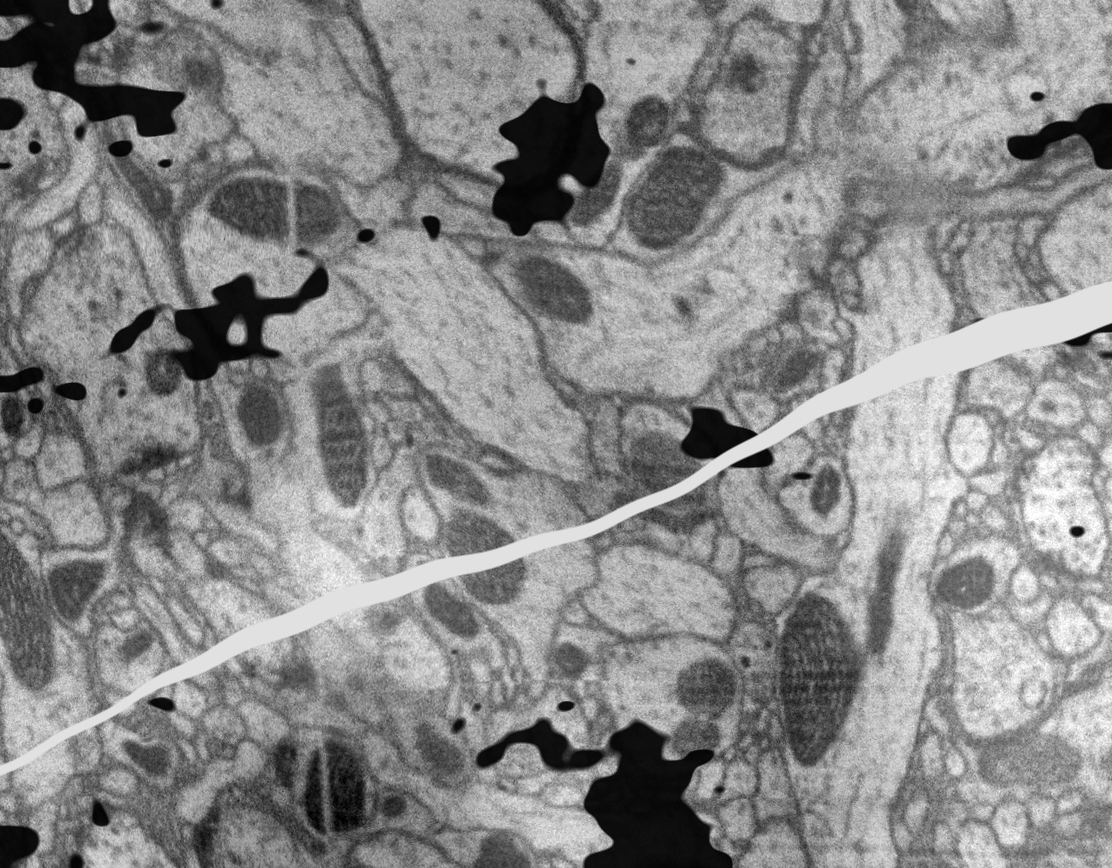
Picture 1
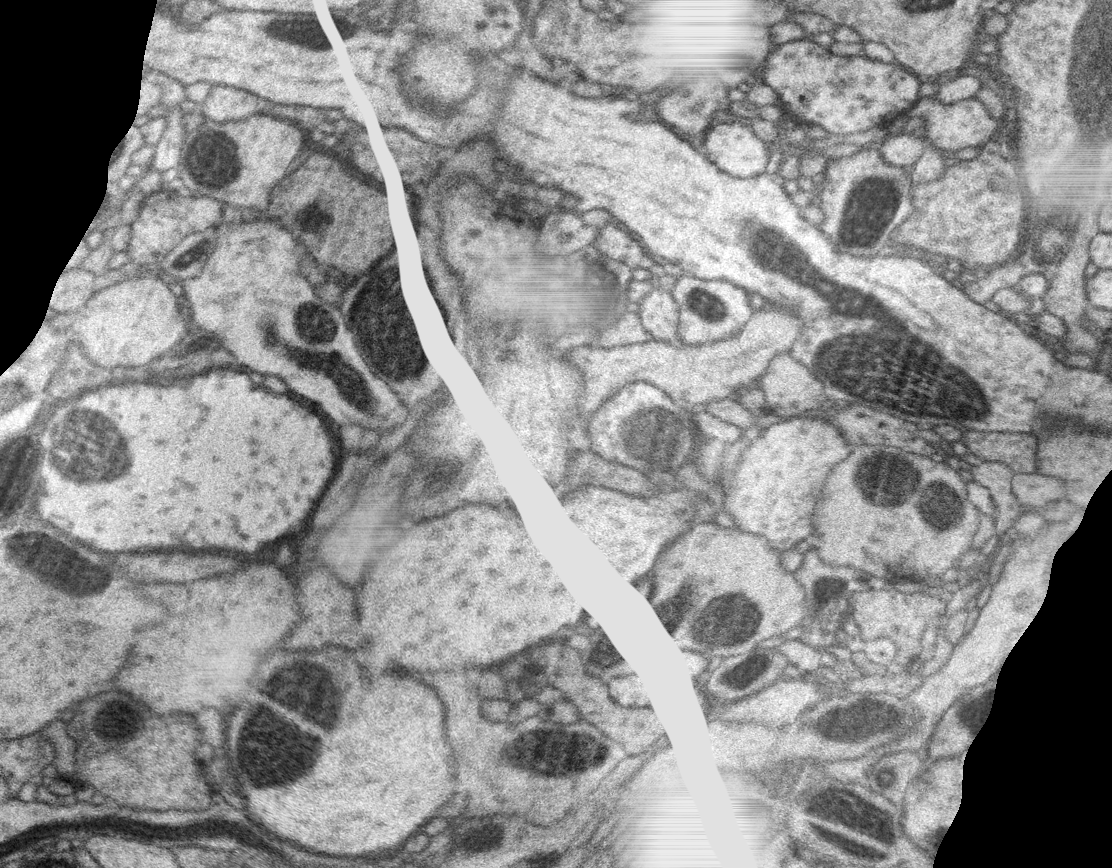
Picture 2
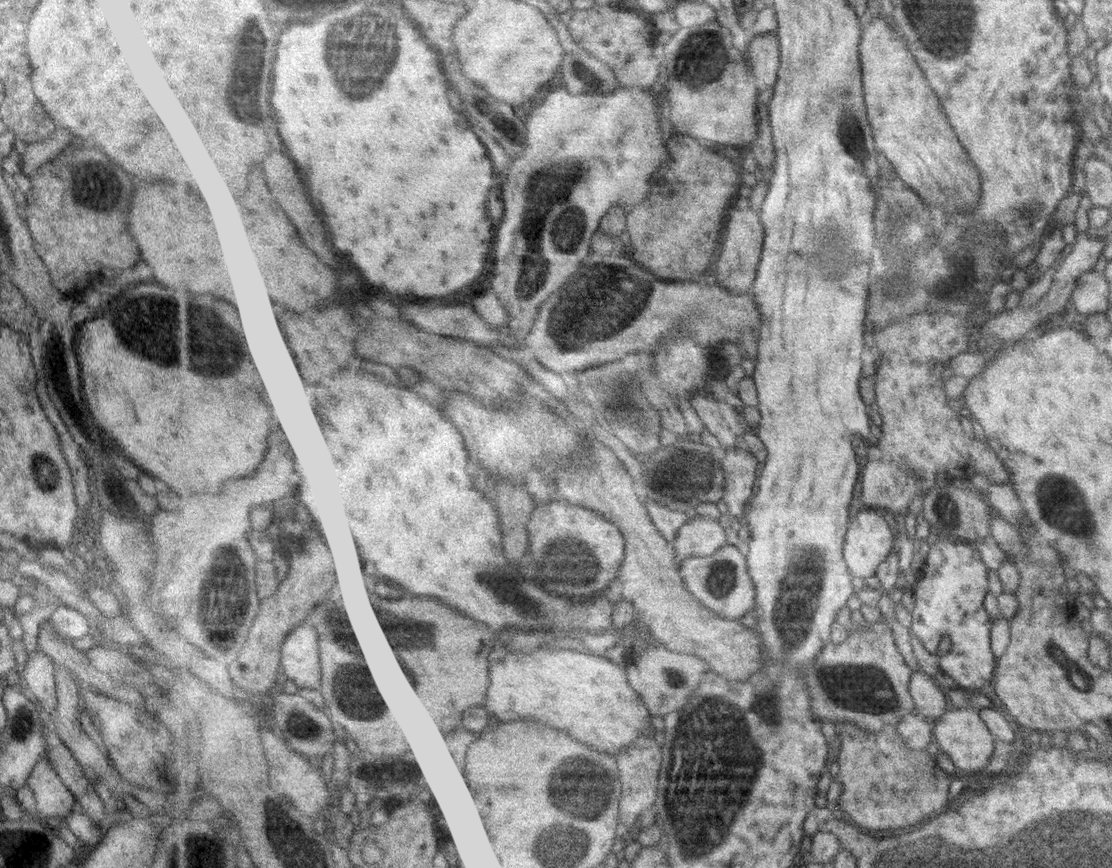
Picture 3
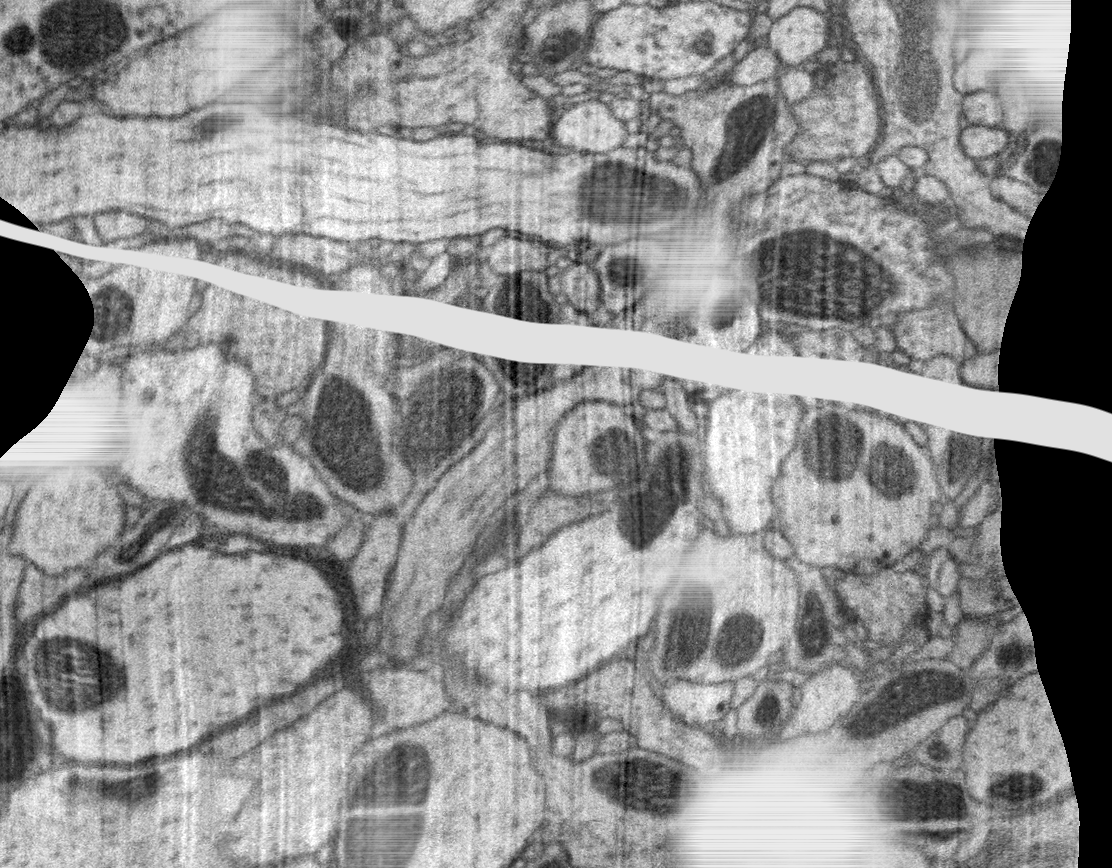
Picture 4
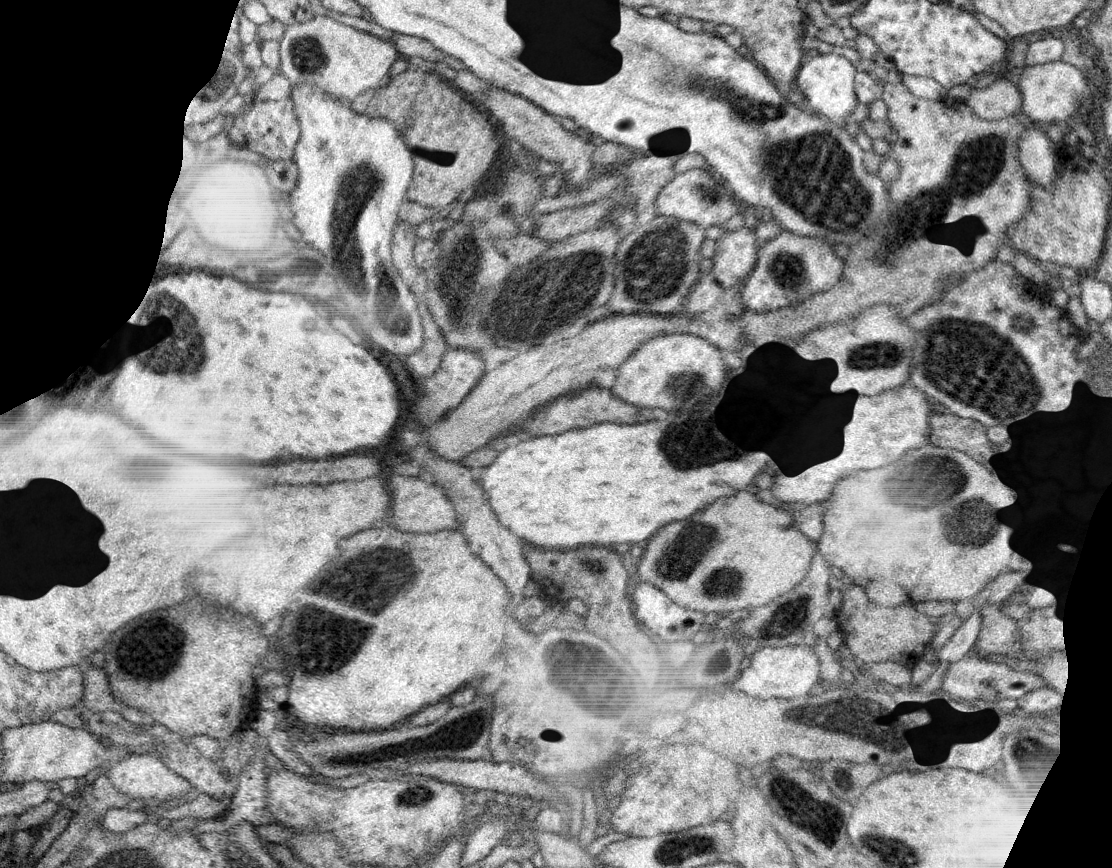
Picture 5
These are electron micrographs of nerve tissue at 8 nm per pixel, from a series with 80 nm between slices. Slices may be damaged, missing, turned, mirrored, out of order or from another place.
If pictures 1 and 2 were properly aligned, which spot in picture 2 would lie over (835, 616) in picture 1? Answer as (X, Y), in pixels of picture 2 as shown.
(840, 346)

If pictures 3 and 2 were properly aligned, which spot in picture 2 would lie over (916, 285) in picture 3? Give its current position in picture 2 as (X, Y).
(499, 3)

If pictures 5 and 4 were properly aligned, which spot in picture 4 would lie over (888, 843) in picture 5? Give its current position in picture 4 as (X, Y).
(1008, 779)

